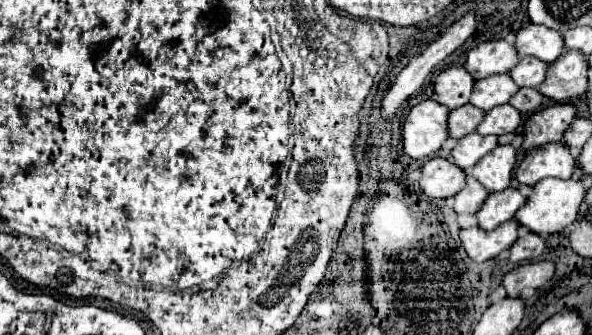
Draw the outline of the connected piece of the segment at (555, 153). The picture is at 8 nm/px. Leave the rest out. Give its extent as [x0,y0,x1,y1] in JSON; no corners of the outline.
[515,142,575,186]

